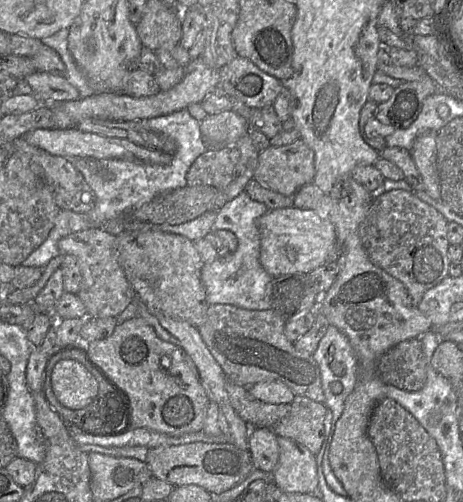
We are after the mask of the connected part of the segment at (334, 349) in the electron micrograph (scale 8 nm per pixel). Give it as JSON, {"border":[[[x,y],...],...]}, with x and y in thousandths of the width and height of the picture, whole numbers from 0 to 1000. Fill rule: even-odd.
{"border":[[[713,647],[691,677],[676,711],[693,747],[695,773],[702,787],[700,805],[719,823],[717,847],[721,855],[726,839],[730,839],[741,823],[745,797],[754,781],[743,789],[724,785],[715,775],[717,765],[732,757],[732,751],[713,731],[713,719],[717,721],[719,715],[717,709],[721,719],[743,727],[747,733],[771,733],[771,709],[752,673],[730,653]],[[741,789],[739,815],[734,815],[732,801]]]}

